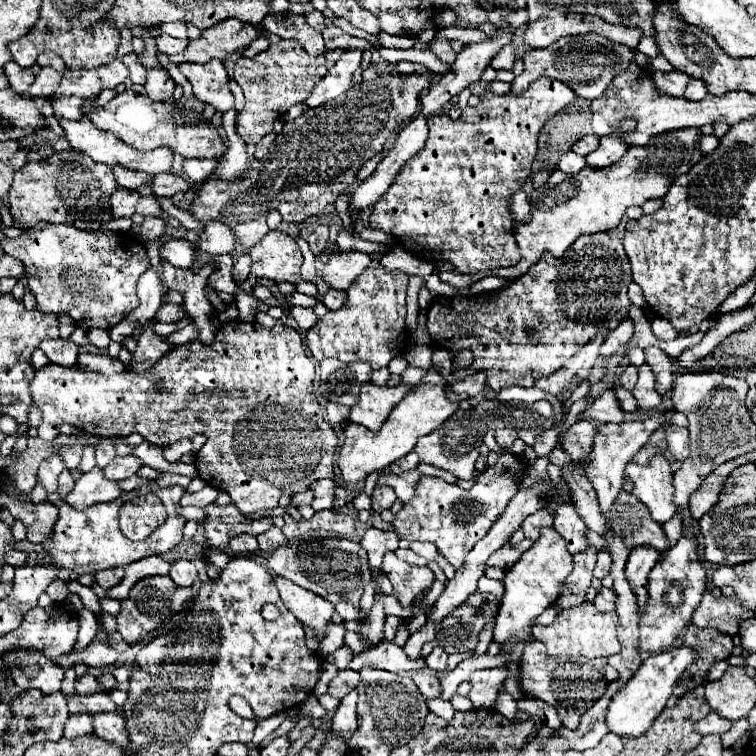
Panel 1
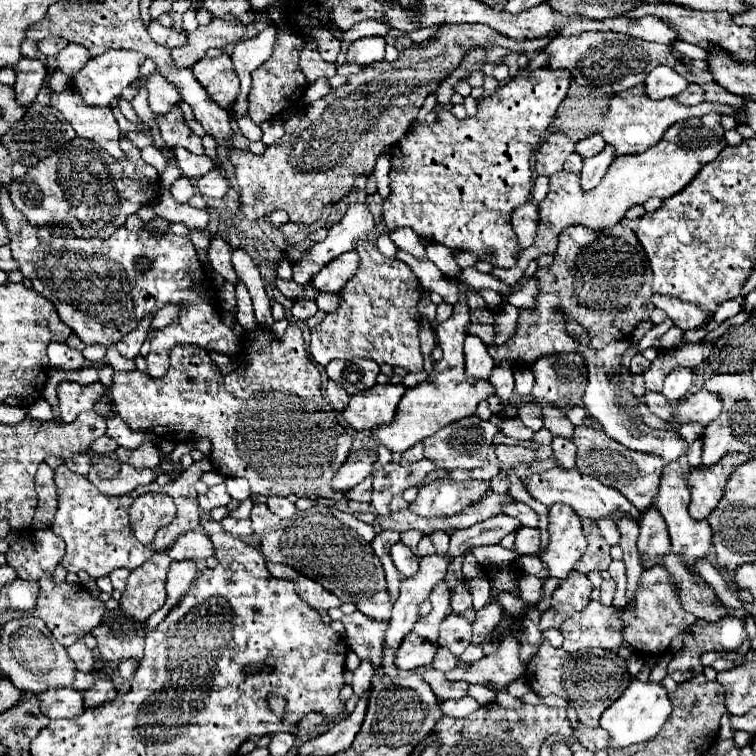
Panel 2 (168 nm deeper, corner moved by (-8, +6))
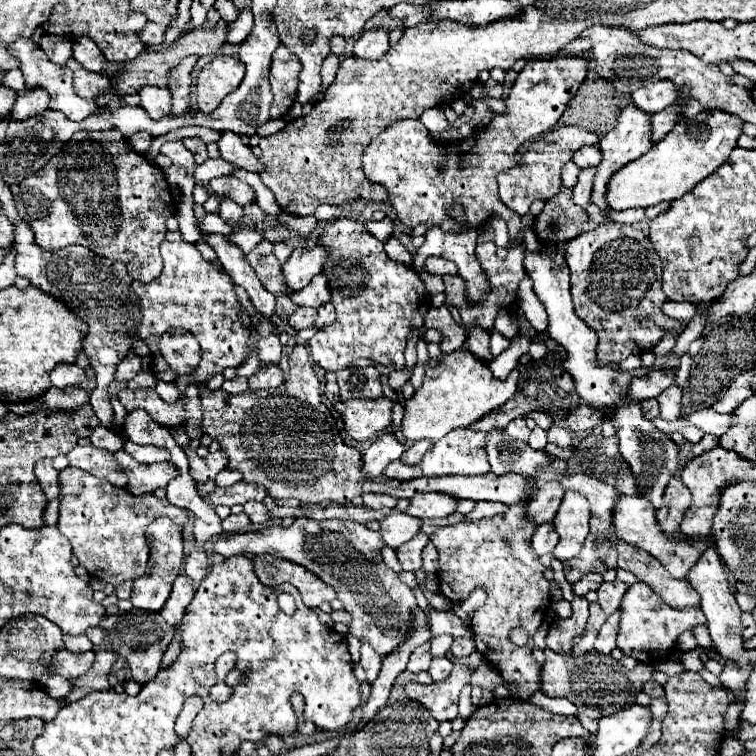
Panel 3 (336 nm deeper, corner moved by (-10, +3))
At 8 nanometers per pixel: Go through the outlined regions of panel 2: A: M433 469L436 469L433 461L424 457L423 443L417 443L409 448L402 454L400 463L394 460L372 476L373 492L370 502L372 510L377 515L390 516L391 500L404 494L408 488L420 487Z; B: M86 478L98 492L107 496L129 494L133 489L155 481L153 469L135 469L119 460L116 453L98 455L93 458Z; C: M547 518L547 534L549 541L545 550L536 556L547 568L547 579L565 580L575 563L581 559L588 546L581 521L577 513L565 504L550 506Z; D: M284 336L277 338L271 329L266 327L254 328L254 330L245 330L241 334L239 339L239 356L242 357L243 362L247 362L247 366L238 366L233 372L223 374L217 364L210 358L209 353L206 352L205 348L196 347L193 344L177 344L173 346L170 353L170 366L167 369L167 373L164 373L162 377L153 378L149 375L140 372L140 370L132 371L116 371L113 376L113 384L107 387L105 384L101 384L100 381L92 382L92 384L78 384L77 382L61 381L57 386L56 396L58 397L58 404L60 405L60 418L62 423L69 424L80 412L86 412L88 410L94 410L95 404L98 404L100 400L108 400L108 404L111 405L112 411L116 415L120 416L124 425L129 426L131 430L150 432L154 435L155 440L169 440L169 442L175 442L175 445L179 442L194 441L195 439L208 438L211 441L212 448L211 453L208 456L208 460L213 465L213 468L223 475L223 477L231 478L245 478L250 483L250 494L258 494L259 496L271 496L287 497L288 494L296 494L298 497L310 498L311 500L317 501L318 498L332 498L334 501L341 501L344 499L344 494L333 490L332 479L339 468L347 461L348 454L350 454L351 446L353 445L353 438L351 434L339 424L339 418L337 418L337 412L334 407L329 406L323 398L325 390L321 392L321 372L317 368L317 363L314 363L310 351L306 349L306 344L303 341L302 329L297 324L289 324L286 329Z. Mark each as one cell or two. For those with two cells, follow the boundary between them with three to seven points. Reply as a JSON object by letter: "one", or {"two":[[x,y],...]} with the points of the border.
{"A":{"two":[[424,457],[408,465],[402,465],[400,462]]},"B":"one","C":"one","D":"one"}

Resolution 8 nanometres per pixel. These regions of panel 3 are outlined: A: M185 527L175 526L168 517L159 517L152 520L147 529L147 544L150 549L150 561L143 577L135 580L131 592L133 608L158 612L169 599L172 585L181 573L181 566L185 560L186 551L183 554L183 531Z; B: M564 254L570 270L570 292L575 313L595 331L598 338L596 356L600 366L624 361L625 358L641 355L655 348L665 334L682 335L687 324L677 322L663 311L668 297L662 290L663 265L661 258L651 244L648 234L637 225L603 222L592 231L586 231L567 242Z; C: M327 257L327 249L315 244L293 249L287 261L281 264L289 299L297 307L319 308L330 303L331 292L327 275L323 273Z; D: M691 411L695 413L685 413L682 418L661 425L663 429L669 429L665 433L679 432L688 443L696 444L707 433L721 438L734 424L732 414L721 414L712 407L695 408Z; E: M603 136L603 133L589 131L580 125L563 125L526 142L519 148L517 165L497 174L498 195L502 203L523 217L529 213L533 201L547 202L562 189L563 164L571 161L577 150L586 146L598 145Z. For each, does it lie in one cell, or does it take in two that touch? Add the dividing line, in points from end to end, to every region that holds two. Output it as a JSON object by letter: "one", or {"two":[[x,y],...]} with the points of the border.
{"A":"one","B":"one","C":{"two":[[322,272],[319,272],[298,290],[289,292]]},"D":{"two":[[683,417],[685,420],[698,426],[705,433]]},"E":"one"}

